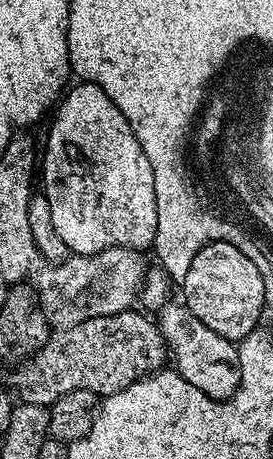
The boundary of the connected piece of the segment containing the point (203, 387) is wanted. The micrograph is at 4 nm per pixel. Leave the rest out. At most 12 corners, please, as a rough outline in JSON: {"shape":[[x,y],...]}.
{"shape":[[181,302],[157,323],[186,385],[225,401],[241,383],[237,346]]}

